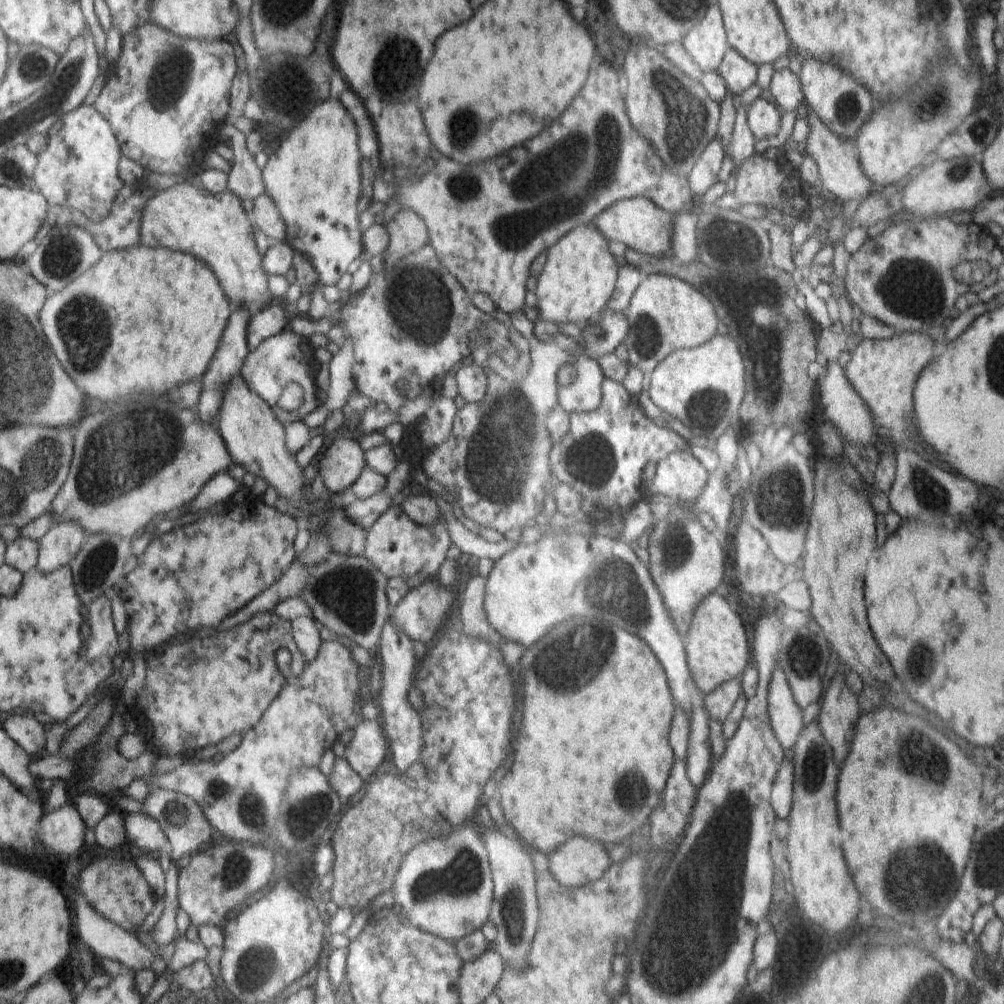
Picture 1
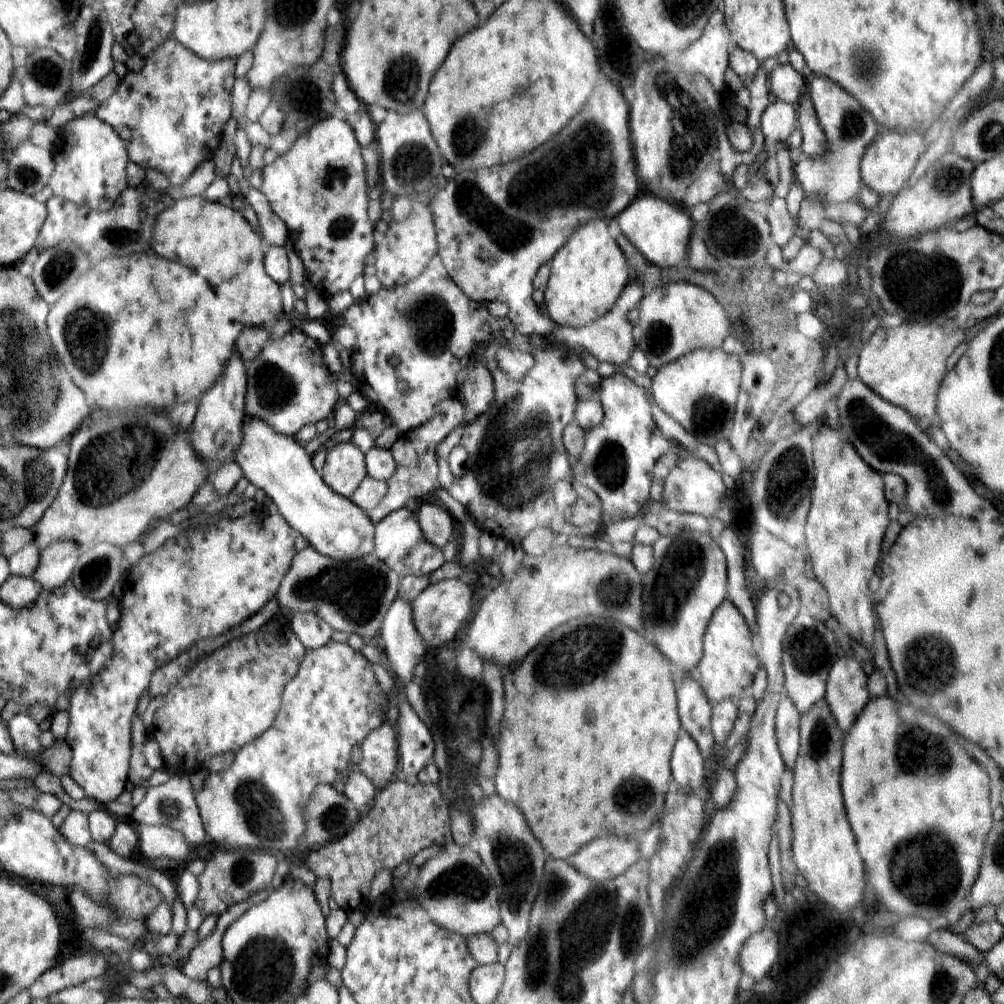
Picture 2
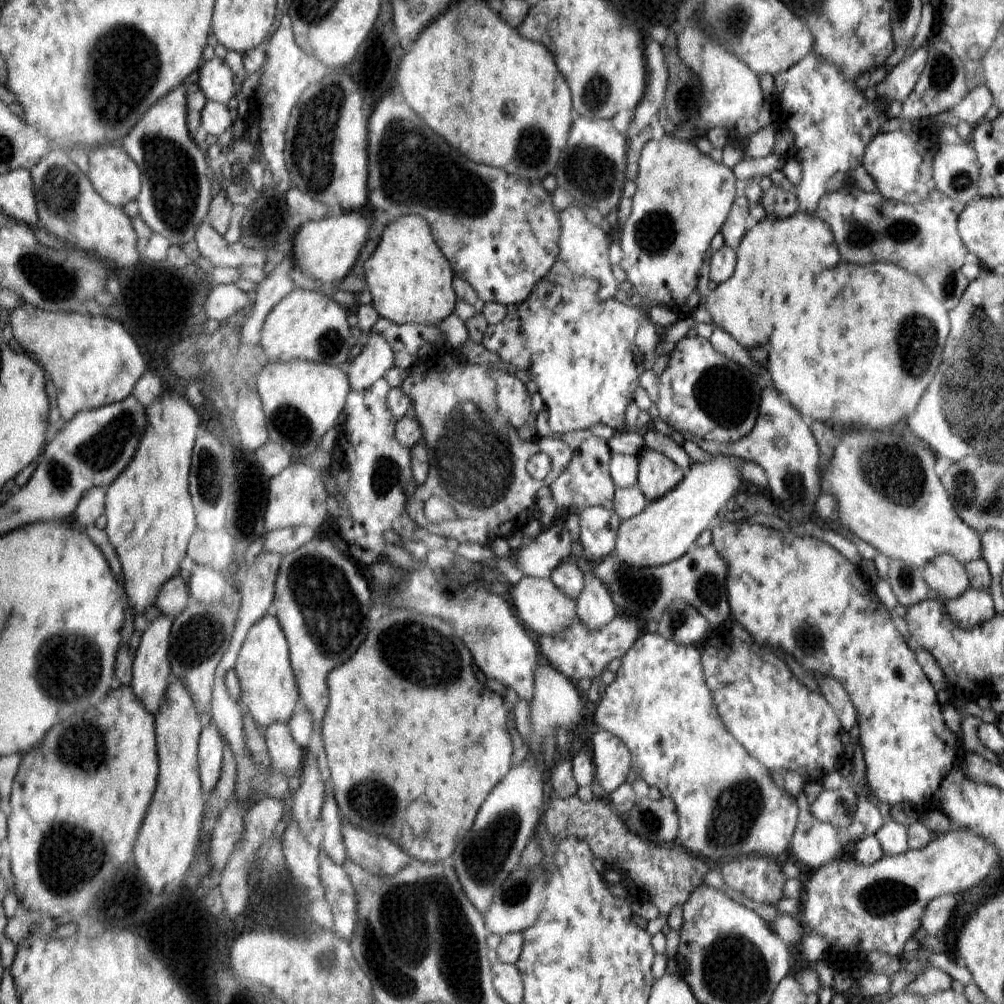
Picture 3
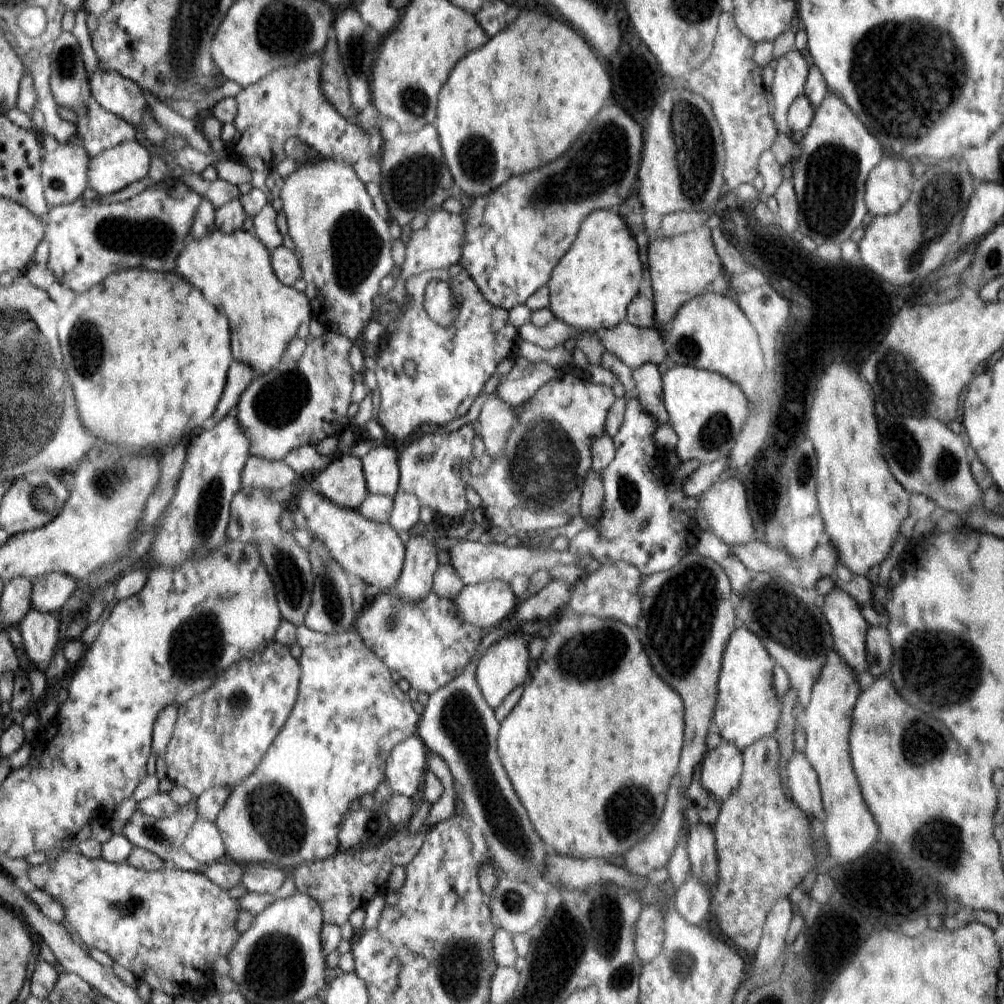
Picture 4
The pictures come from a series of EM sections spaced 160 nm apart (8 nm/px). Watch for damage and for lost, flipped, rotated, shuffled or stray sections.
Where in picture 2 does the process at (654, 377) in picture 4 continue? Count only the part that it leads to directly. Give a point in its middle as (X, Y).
(610, 340)

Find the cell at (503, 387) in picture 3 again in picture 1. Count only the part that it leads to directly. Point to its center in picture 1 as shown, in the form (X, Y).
(472, 381)

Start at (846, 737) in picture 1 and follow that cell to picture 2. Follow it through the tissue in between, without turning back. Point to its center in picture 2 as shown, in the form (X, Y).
(848, 688)

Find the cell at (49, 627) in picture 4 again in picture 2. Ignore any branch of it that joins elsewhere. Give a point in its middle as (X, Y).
(19, 592)

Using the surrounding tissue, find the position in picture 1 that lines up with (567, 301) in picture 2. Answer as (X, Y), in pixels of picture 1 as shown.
(567, 301)

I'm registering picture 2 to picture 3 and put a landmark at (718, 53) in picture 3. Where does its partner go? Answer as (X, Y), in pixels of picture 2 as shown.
(285, 53)

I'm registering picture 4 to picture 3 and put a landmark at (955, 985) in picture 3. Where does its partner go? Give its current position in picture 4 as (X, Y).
(48, 985)

